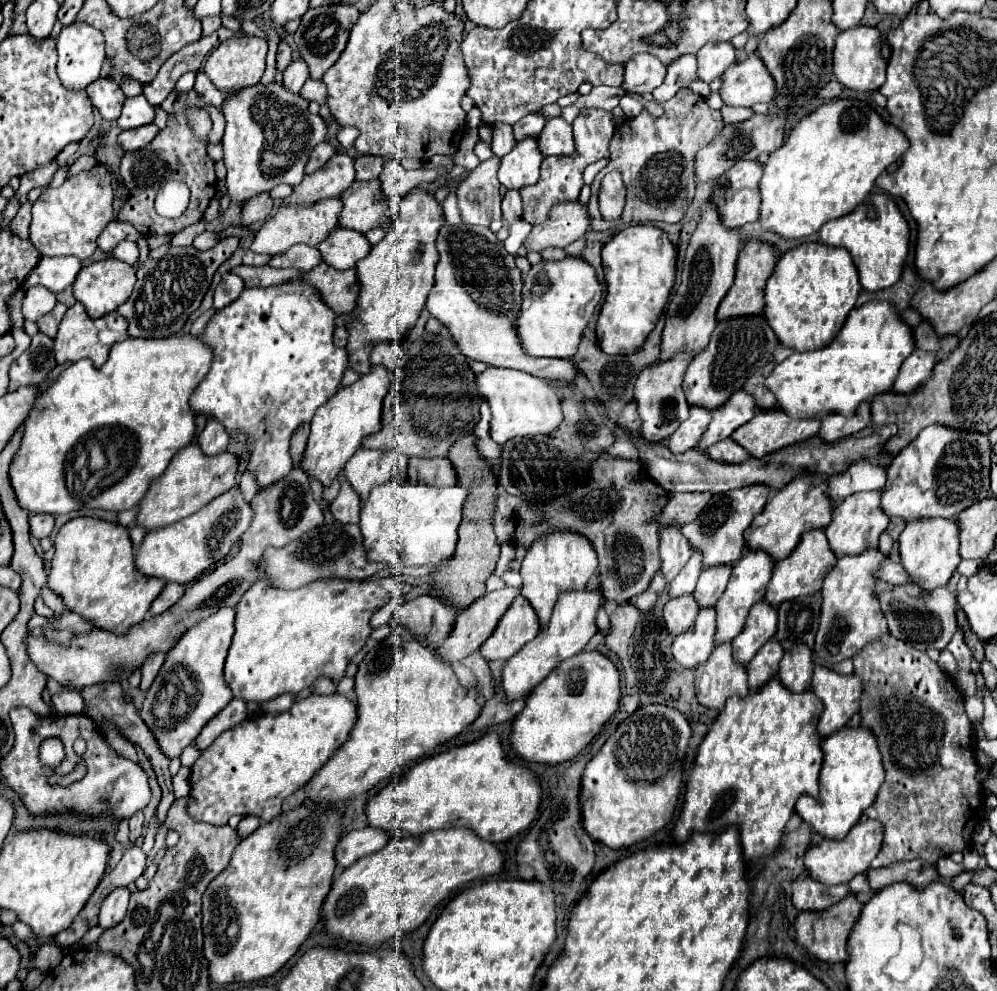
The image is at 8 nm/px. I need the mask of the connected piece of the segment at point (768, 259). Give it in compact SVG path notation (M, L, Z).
M751 238L743 244L737 260L737 274L735 274L735 284L729 288L727 296L721 300L719 310L717 310L717 320L725 320L729 316L749 316L763 312L765 306L765 282L769 274L773 272L777 264L777 252L769 242L763 242L759 238Z

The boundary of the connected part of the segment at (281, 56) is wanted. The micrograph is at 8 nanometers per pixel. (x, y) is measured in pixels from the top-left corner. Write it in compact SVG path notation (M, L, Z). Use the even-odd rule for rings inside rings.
M279 42L279 50L277 50L277 68L283 72L285 66L291 62L291 48L287 42Z

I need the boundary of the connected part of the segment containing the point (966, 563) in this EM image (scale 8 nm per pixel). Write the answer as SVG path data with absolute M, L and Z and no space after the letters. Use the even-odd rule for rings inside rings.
M961 560L961 564L957 566L957 572L961 576L967 576L967 578L971 578L977 570L979 570L979 562L977 560Z

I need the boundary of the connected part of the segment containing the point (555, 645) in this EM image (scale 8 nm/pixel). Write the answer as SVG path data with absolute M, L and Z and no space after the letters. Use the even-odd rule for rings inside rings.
M587 588L569 590L569 592L559 594L547 628L541 628L537 638L525 644L525 648L521 648L503 666L503 690L507 694L507 700L529 694L553 668L557 668L559 662L563 662L565 658L571 658L573 654L585 648L585 644L597 634L595 618L603 600L605 598L599 588L597 590L587 590Z

